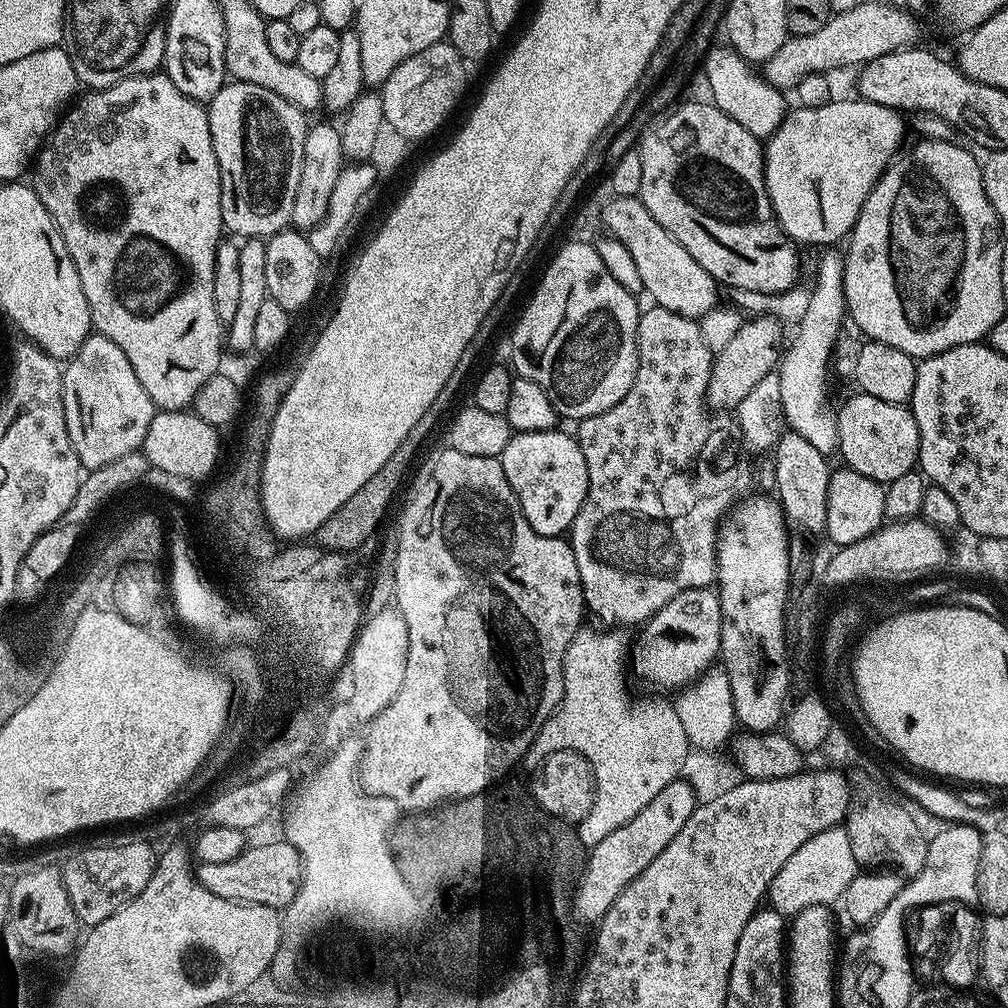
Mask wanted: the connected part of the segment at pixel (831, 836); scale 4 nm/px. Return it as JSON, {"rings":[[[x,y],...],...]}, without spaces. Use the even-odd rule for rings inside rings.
{"rings":[[[847,827],[831,828],[814,834],[790,858],[786,866],[774,874],[774,882],[768,887],[767,903],[778,914],[786,918],[797,916],[803,908],[810,906],[832,906],[843,897],[846,886],[858,875],[858,865],[854,854],[850,854]]]}

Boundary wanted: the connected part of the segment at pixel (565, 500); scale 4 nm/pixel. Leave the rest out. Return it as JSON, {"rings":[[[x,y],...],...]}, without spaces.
{"rings":[[[561,430],[551,432],[518,432],[511,438],[499,456],[504,476],[510,482],[514,494],[524,511],[524,517],[538,534],[543,536],[563,537],[571,529],[578,510],[584,505],[588,493],[588,475],[586,474],[586,458],[582,458],[582,450],[578,446],[575,435],[568,436]]]}

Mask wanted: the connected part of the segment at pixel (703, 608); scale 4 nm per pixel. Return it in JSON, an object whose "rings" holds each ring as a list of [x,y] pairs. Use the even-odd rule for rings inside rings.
{"rings":[[[712,588],[682,590],[682,594],[670,598],[662,610],[654,613],[639,632],[640,637],[634,640],[630,648],[631,675],[633,672],[634,675],[641,676],[646,683],[653,684],[656,688],[683,689],[699,680],[717,663],[720,656],[720,597]]]}

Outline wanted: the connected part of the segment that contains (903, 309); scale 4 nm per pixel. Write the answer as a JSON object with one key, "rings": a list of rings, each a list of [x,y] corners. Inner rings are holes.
{"rings":[[[920,140],[909,152],[901,151],[888,165],[874,190],[870,190],[860,216],[851,230],[844,258],[846,312],[850,320],[865,332],[868,340],[877,340],[886,346],[894,346],[894,350],[902,350],[902,354],[923,358],[945,352],[954,346],[983,341],[992,327],[1006,314],[1006,297],[1002,294],[1002,254],[1006,251],[1006,238],[1000,233],[1000,219],[994,206],[990,206],[990,198],[986,198],[980,165],[978,156],[976,160],[975,154],[967,152],[960,144],[951,144],[948,140]]]}

